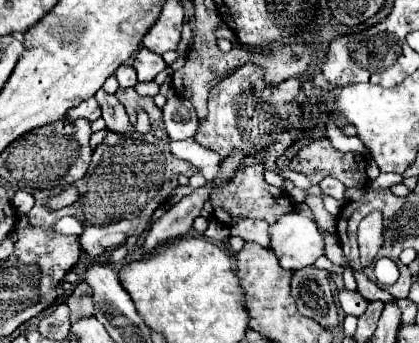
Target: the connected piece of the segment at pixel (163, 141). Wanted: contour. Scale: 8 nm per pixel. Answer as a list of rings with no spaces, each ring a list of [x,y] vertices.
[[[119,88],[115,92],[119,102],[125,106],[129,120],[135,122],[135,108],[145,108],[149,116],[153,118],[151,132],[149,134],[139,134],[139,132],[107,132],[105,140],[95,148],[93,160],[89,164],[87,174],[75,184],[79,188],[79,200],[67,208],[61,208],[57,212],[49,212],[45,208],[47,198],[55,196],[59,190],[39,190],[39,196],[35,198],[35,206],[31,208],[29,222],[31,224],[41,224],[49,226],[57,222],[61,216],[75,216],[85,224],[85,232],[79,236],[81,248],[89,256],[101,256],[105,250],[111,252],[117,246],[123,246],[129,236],[141,236],[145,230],[145,220],[149,224],[151,214],[169,198],[171,190],[179,186],[177,178],[181,174],[197,174],[199,170],[185,162],[179,160],[171,154],[169,150],[169,136],[165,132],[165,126],[161,122],[161,110],[155,106],[153,98],[143,98],[135,92],[135,88]]]

